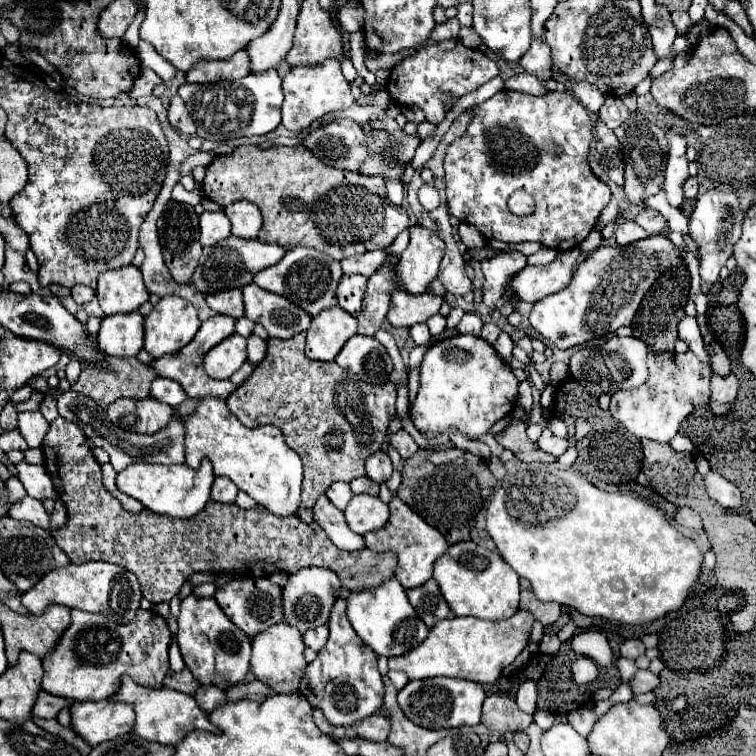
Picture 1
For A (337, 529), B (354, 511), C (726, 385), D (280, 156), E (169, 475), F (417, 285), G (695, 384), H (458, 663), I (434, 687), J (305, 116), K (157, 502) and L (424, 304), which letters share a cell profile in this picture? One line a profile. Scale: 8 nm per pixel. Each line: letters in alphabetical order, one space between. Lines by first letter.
A
B
C
D
E K
F
G
H
I
J
L

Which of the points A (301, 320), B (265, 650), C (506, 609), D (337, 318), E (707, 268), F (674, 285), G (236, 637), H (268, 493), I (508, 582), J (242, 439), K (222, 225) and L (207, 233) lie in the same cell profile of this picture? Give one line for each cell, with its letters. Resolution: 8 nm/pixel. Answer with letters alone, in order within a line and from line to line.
A
B
C I
D
E
F
G
H J
K L

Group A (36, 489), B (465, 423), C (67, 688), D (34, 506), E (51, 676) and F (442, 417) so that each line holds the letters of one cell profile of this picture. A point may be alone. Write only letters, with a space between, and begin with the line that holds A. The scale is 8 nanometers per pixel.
A
B F
C E
D

